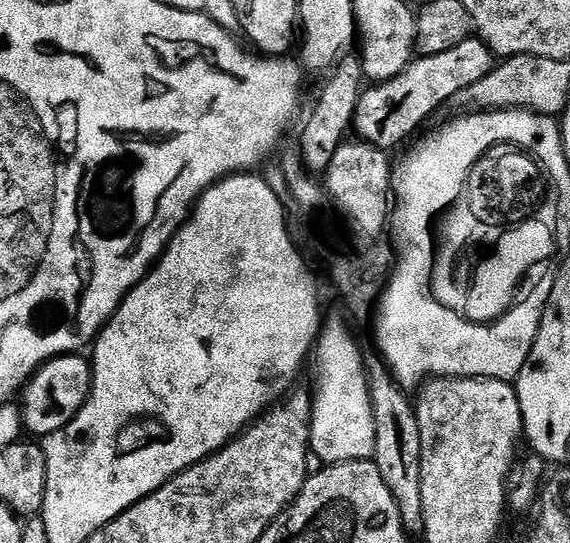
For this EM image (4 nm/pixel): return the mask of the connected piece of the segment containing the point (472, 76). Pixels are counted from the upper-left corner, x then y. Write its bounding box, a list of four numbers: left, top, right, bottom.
[354,35,496,151]

